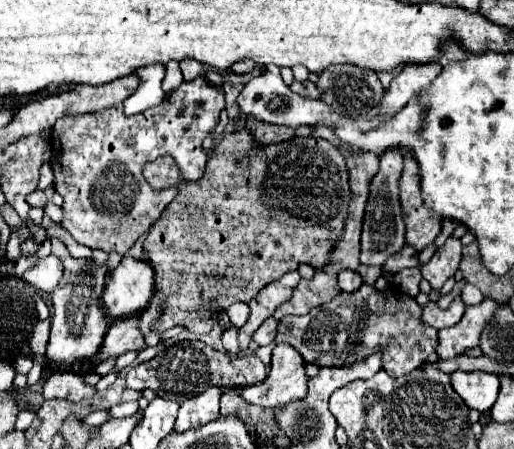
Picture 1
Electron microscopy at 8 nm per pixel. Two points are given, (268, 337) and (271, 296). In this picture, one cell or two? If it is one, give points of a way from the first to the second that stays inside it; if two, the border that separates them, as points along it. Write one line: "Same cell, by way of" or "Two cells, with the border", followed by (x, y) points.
Two cells, with the border (253, 340), (253, 334), (258, 330), (258, 327), (266, 319), (274, 316)

